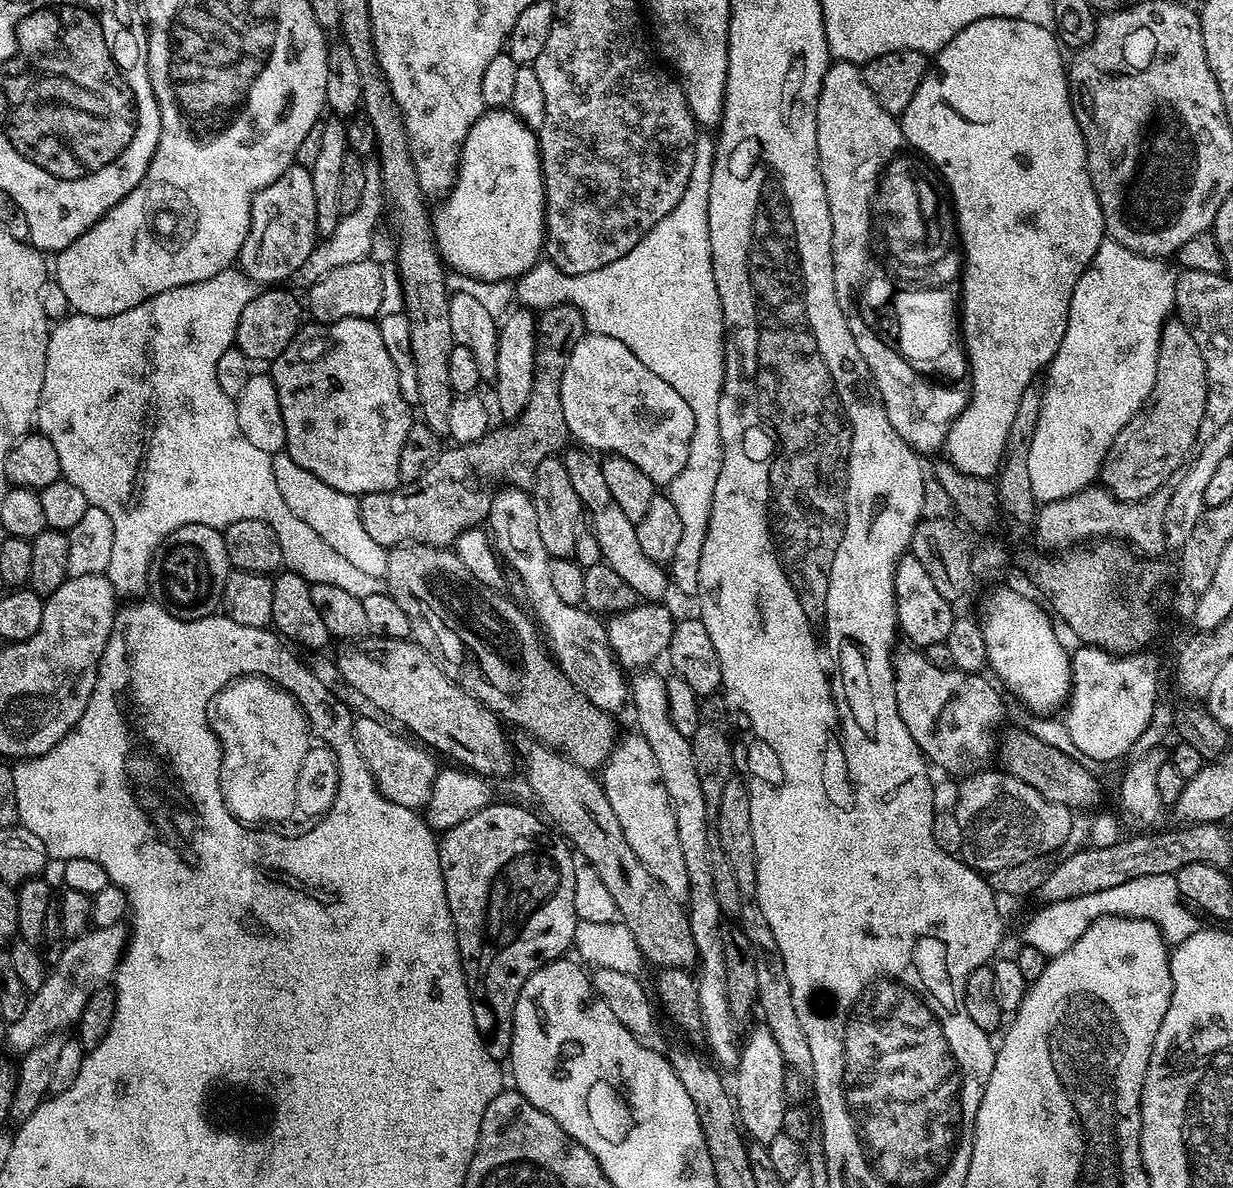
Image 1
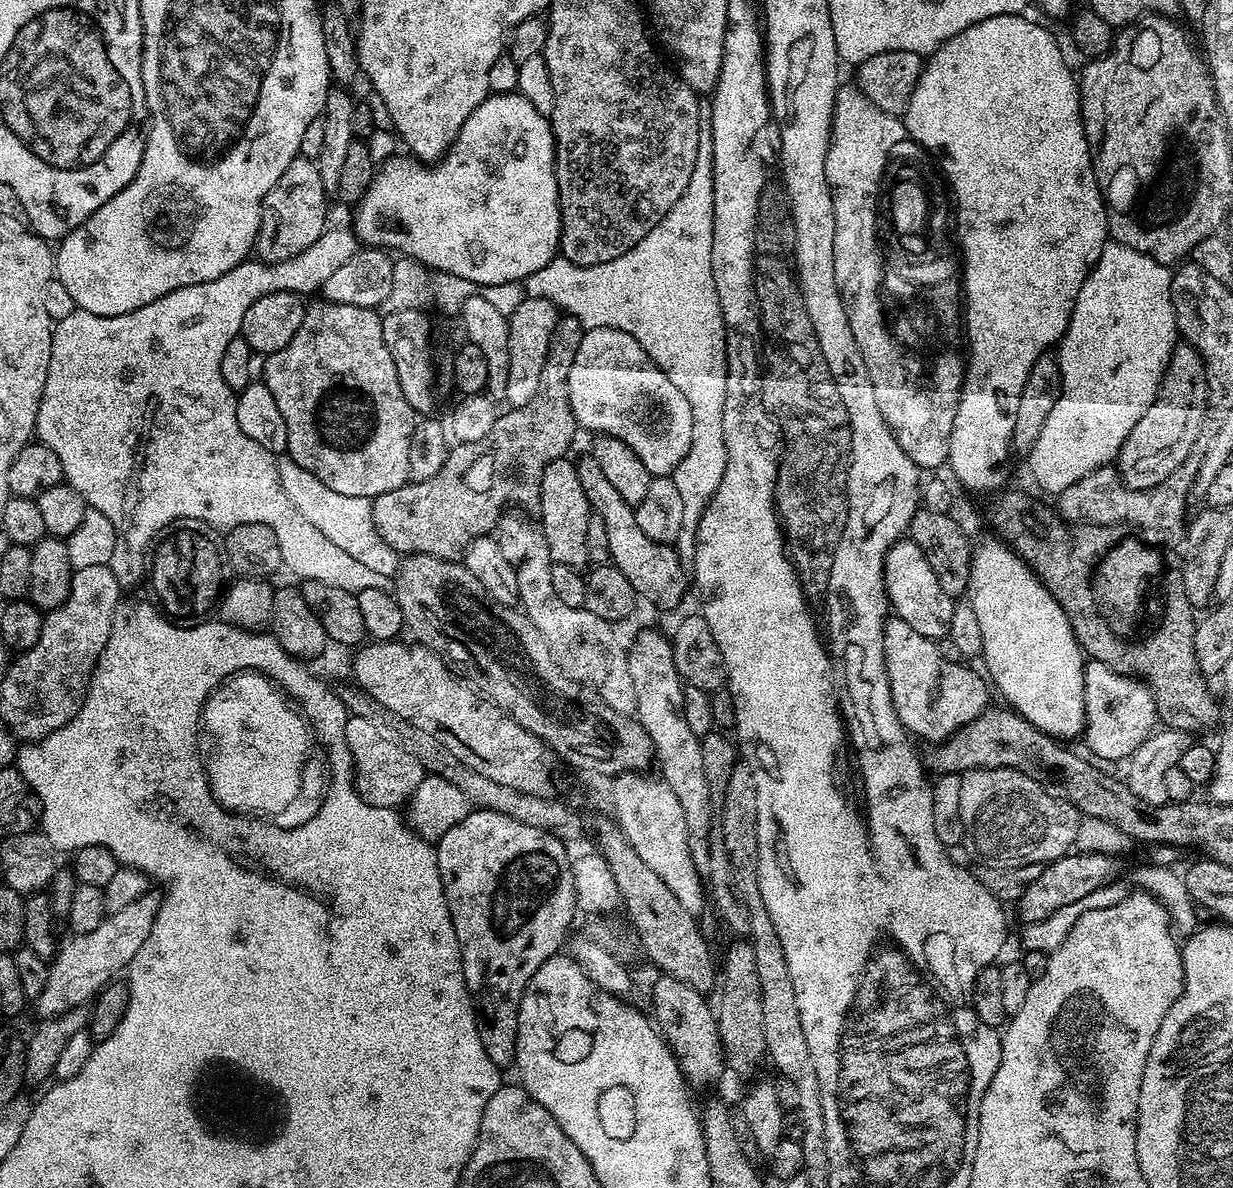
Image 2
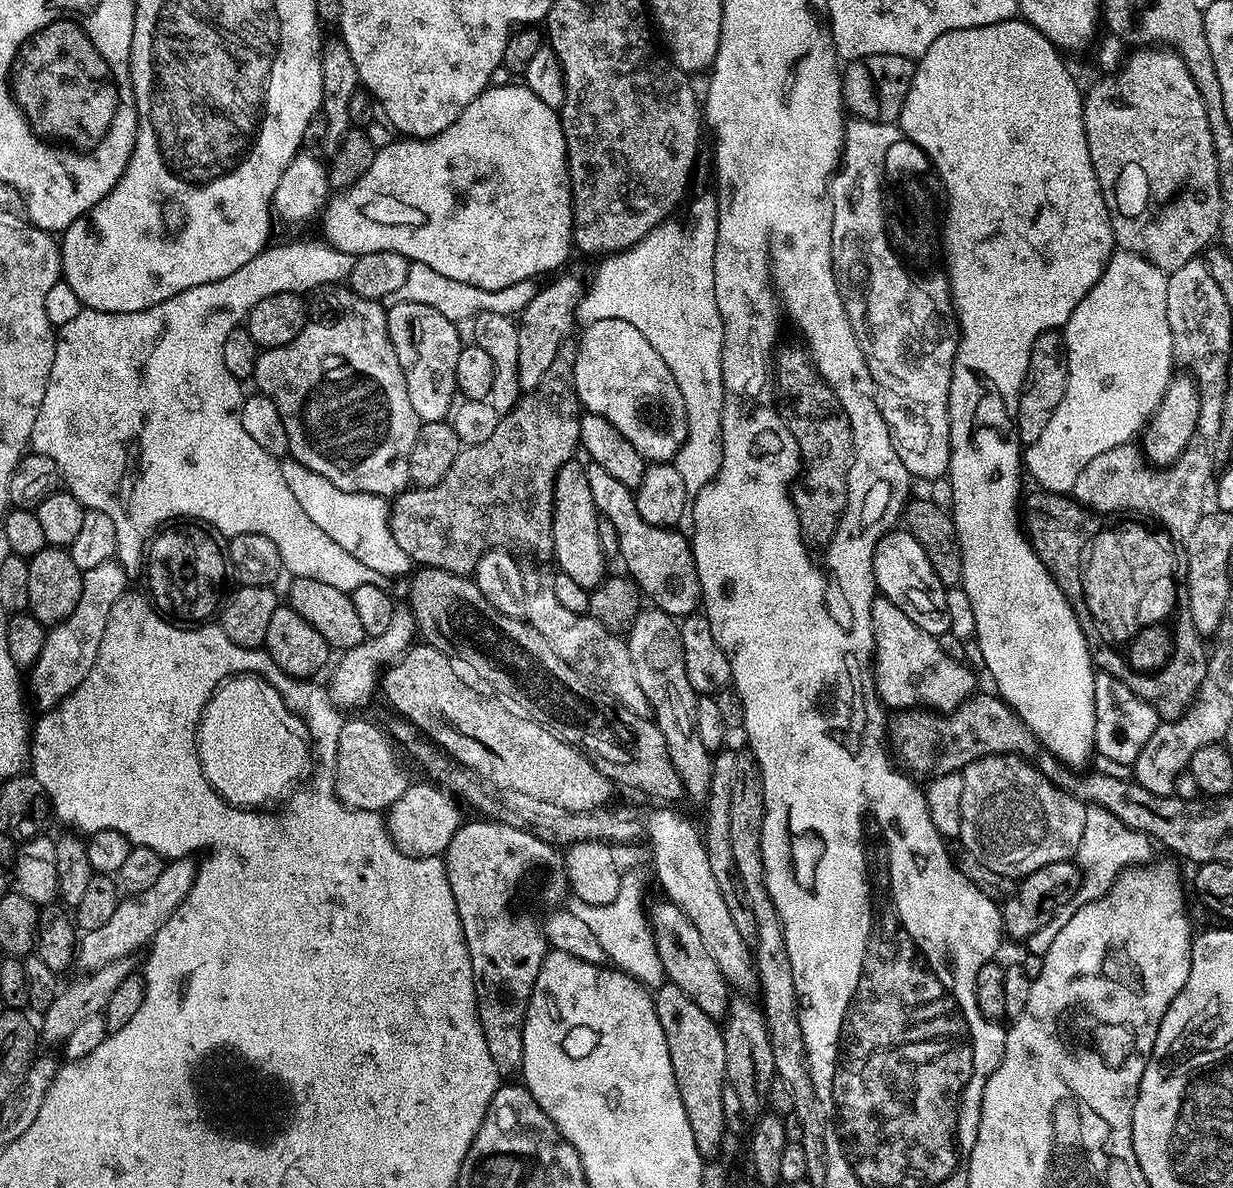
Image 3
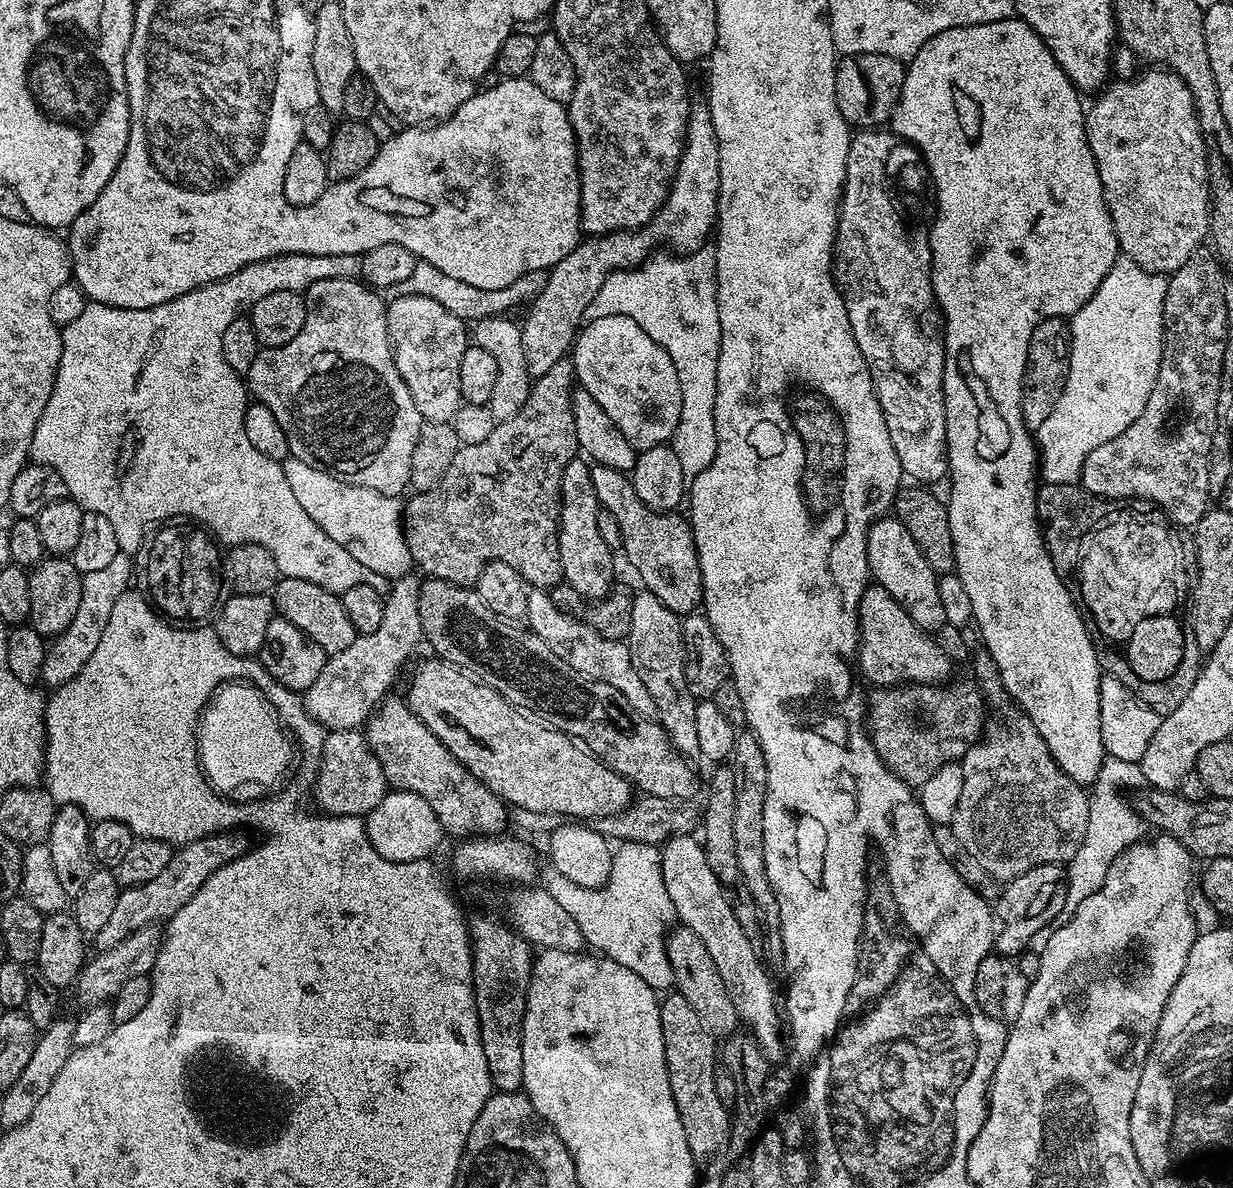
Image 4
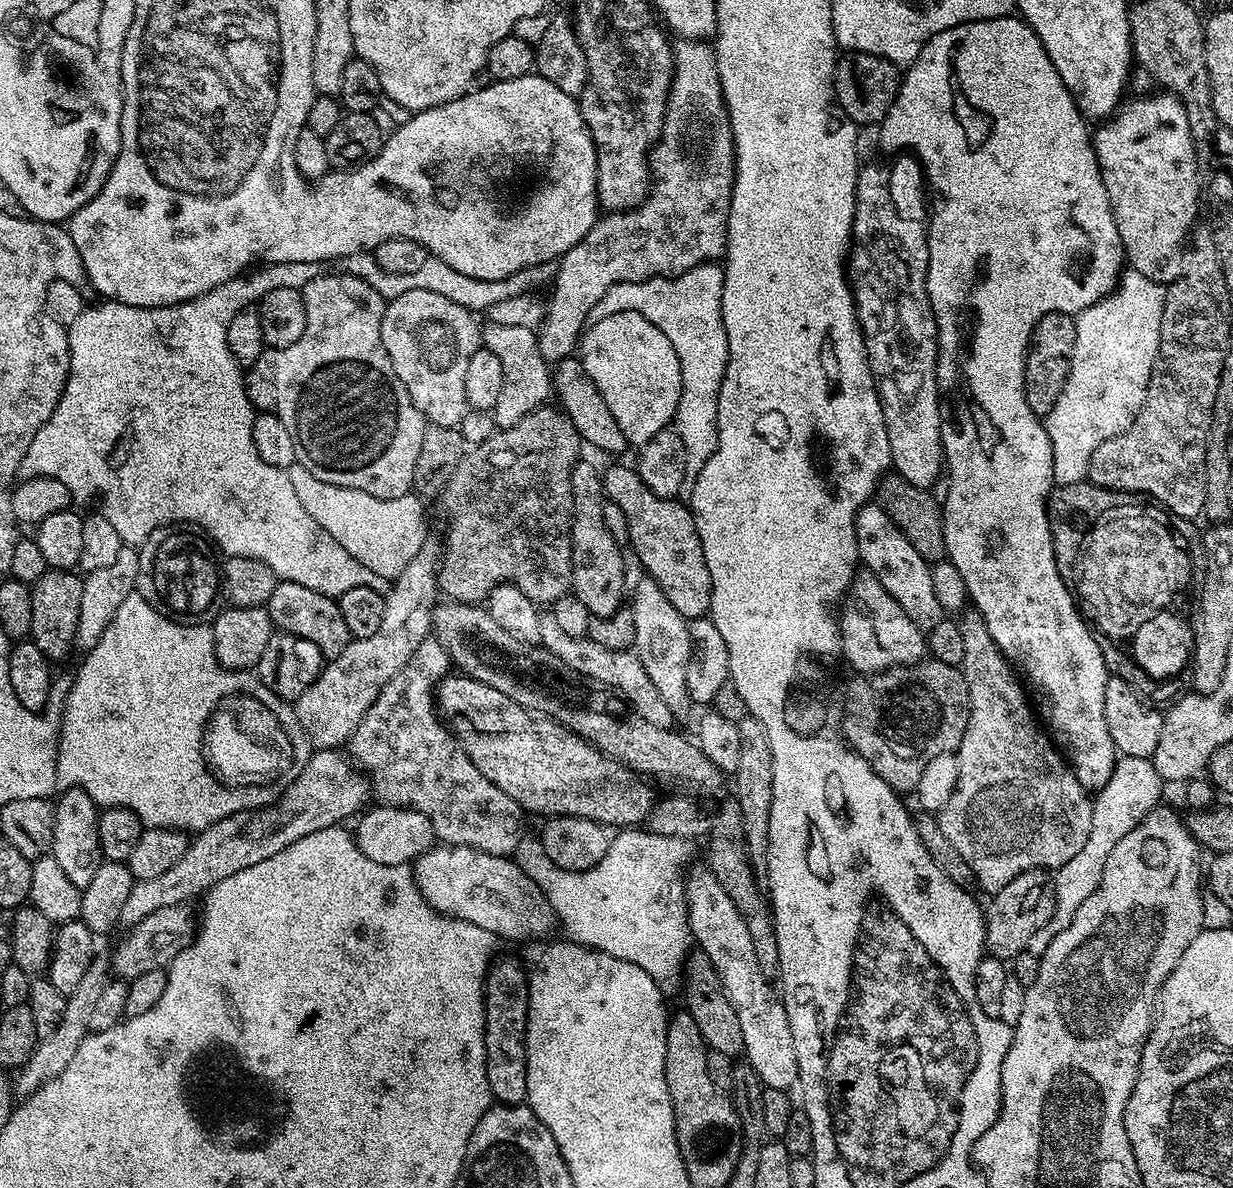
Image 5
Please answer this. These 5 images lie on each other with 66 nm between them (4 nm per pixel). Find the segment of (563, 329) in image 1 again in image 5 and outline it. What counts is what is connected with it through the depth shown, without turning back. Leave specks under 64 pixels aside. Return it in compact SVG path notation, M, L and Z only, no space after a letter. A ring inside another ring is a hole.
M556 406L535 408L526 414L514 426L496 431L486 442L475 445L465 451L458 462L450 482L444 487L438 497L440 508L448 519L448 533L442 539L442 555L440 557L440 592L451 598L457 604L480 604L487 601L488 595L500 584L510 583L518 586L526 598L530 598L538 606L550 606L558 598L569 595L572 586L572 491L570 490L570 474L577 460L581 459L582 441L574 422L570 422L567 414Z

